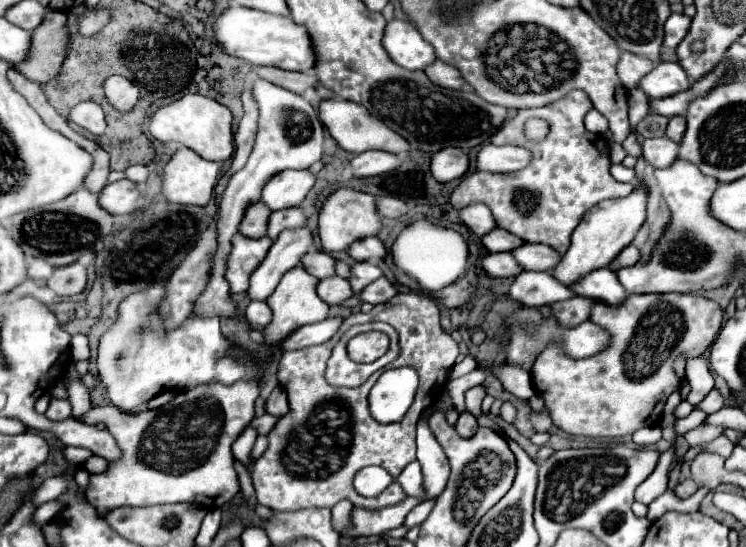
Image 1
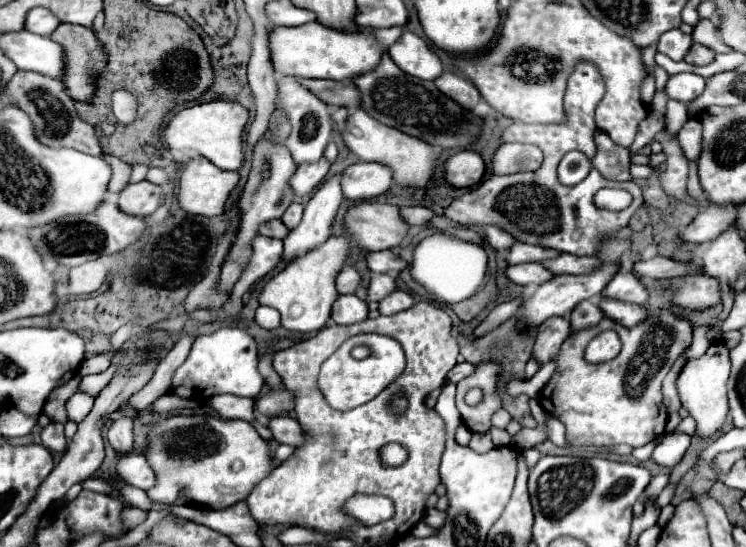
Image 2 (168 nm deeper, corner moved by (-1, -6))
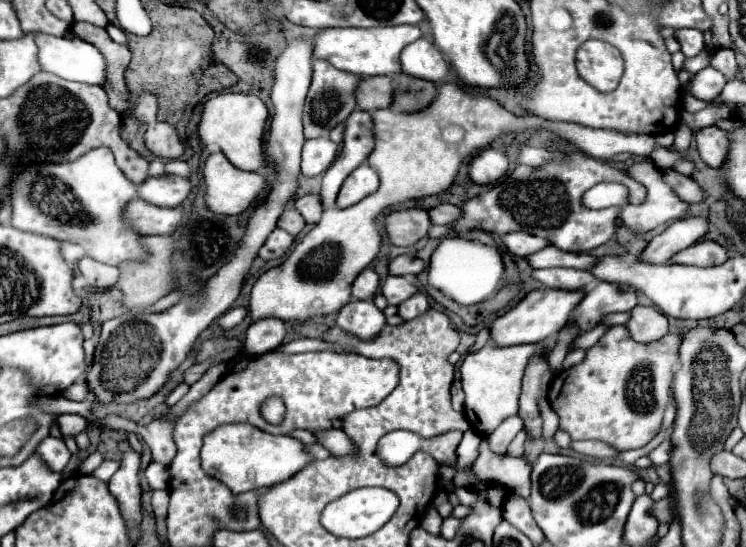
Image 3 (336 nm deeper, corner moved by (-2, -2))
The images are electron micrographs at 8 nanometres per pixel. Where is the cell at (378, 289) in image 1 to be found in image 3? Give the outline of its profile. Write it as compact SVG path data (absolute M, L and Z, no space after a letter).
M416 292L412 294L408 300L404 300L400 306L398 306L398 316L402 320L412 320L420 314L424 314L424 310L428 310L430 304L428 304L428 298L424 292Z

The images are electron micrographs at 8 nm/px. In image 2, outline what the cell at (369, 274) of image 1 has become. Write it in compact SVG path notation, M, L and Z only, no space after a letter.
M375 274L369 282L369 298L367 302L381 302L383 298L387 298L389 294L393 294L397 290L397 282L391 274Z

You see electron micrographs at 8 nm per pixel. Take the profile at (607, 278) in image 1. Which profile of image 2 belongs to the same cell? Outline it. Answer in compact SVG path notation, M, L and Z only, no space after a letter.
M599 300L599 308L605 312L607 318L619 322L621 326L637 326L639 322L647 320L649 310L643 306L635 306L635 304L627 304L627 302L617 302L617 300Z

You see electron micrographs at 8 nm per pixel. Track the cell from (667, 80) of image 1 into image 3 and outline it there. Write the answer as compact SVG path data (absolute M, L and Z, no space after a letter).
M708 66L690 78L690 94L700 100L716 100L724 82L724 74Z

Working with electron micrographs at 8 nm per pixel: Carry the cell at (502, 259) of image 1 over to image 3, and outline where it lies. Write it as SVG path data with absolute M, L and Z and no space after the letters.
M546 268L546 270L532 270L532 278L542 282L548 288L590 288L594 278L586 270L572 270L572 268Z

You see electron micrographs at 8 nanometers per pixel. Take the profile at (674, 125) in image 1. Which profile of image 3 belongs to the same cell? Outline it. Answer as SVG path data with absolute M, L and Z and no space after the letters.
M706 126L696 132L698 154L712 168L718 168L720 162L724 162L724 150L728 150L728 138L724 138L724 134L726 132L718 126Z

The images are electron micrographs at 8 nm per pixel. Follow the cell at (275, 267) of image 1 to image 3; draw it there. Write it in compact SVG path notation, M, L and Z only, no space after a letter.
M354 110L344 126L344 146L336 162L324 172L322 188L320 188L320 204L326 210L328 206L334 206L338 190L346 176L358 168L362 162L366 162L368 154L372 150L372 120L368 112Z

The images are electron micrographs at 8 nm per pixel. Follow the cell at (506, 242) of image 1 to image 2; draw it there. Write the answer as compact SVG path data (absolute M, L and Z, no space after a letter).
M517 242L509 252L507 252L507 262L509 264L525 264L525 262L543 262L545 258L557 258L559 250L543 248L543 246L531 246Z

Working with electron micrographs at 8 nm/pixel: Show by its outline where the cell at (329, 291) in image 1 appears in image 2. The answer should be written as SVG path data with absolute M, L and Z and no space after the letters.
M353 294L339 296L331 310L331 318L341 326L351 326L355 322L363 322L363 320L367 320L367 314L369 314L367 302L359 300Z

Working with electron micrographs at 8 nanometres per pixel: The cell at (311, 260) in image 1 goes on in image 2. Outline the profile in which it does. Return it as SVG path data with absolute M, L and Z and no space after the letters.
M345 266L339 272L339 276L337 276L337 290L339 290L339 294L355 294L359 284L361 284L361 276L351 266Z

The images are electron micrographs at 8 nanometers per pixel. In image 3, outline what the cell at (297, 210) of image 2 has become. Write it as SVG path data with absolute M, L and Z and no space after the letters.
M306 194L306 196L300 196L298 200L294 200L294 208L302 214L306 224L316 224L322 216L320 198L316 198L314 194Z

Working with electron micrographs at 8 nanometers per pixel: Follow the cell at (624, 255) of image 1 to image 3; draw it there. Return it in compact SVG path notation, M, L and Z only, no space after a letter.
M702 240L692 244L690 248L682 250L680 254L674 254L670 258L670 264L682 264L682 266L718 266L726 260L726 250L724 246L710 242L710 240Z

